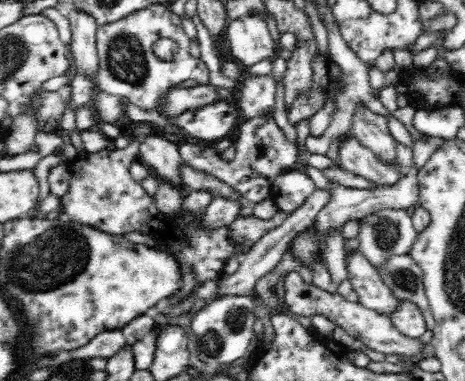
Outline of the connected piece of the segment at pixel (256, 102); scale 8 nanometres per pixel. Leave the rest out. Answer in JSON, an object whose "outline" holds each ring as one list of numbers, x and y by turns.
{"outline":[[243,75,239,82,239,123,255,117,273,117,275,112,275,79,269,76]]}

